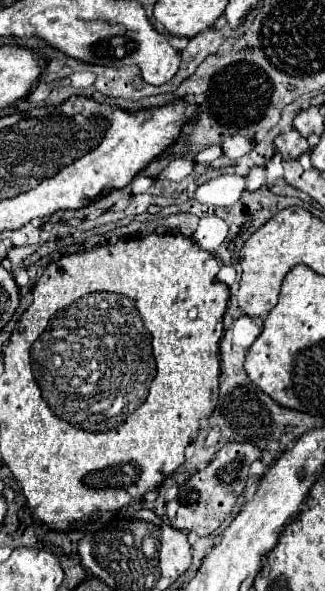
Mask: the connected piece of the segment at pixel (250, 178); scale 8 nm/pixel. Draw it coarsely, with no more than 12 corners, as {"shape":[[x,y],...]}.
{"shape":[[251,167],[247,173],[247,191],[265,185],[265,169]]}

